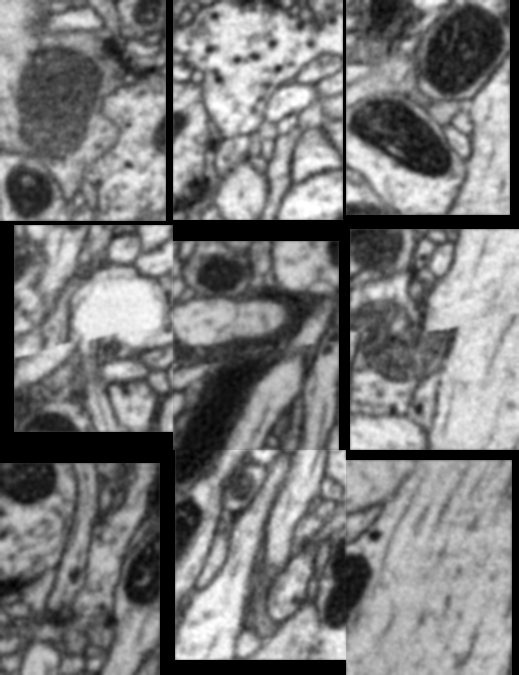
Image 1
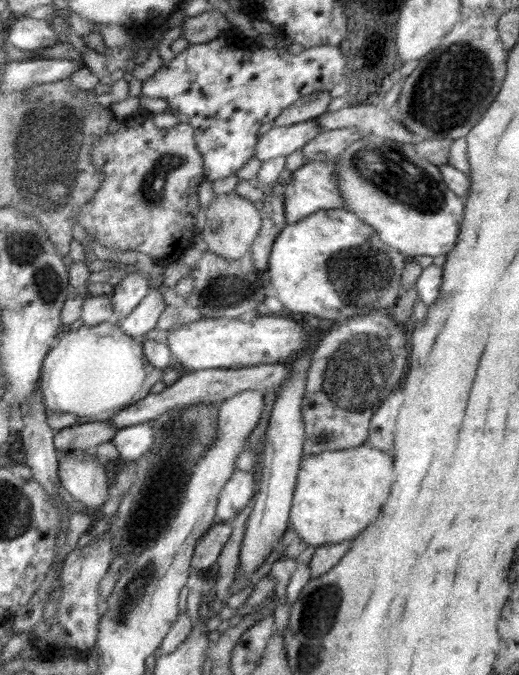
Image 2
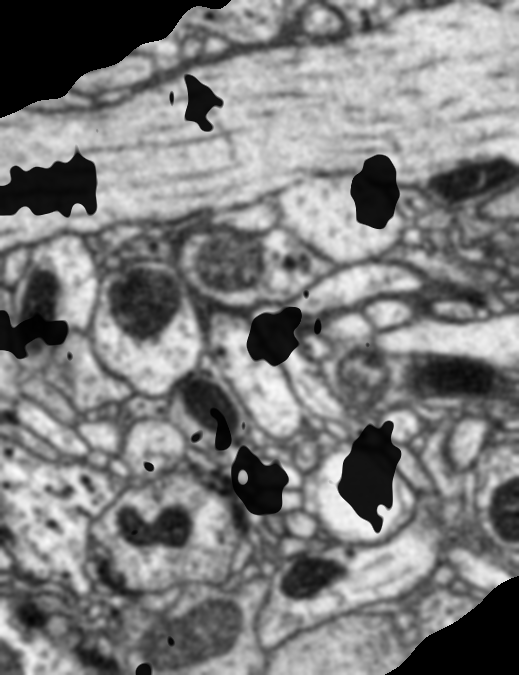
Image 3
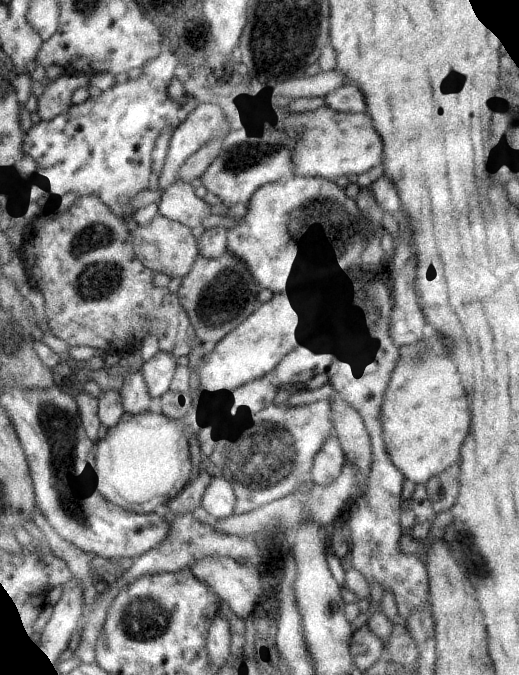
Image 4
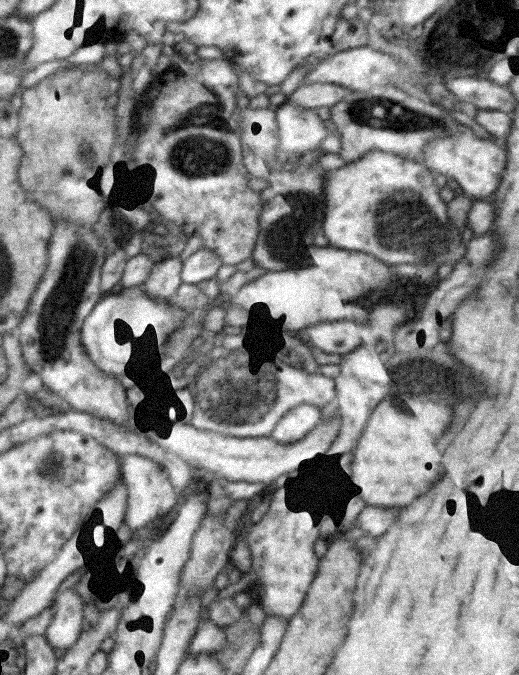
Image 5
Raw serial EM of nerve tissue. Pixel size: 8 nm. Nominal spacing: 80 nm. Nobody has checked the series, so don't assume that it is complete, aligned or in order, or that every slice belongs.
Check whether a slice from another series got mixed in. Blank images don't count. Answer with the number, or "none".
none

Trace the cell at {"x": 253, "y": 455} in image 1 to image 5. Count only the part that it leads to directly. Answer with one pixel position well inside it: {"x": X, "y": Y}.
{"x": 300, "y": 420}

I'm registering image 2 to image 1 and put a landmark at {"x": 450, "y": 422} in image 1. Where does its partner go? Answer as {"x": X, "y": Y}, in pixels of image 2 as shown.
{"x": 406, "y": 453}

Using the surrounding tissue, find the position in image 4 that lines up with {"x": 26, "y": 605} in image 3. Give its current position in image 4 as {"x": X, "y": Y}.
{"x": 2, "y": 140}

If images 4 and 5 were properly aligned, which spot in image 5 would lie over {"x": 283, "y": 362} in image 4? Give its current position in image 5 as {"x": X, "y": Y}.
{"x": 306, "y": 324}

